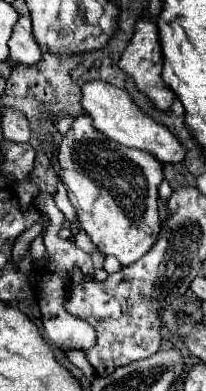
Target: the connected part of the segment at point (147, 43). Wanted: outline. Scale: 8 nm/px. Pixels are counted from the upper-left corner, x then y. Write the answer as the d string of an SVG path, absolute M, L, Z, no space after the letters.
M139 19L137 25L135 25L135 35L133 39L129 41L121 61L119 61L119 67L123 71L127 71L137 87L141 91L147 93L147 97L159 107L159 109L169 109L171 103L175 101L175 93L165 85L165 81L161 79L161 71L163 71L163 53L161 53L161 43L159 43L159 31L157 31L157 25L155 21L151 19Z

